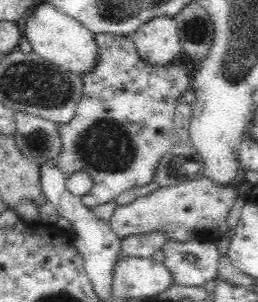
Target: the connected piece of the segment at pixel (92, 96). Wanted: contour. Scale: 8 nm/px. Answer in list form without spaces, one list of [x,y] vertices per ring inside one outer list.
[[[102,33],[95,35],[97,46],[96,66],[85,75],[78,76],[83,82],[80,102],[72,120],[66,124],[56,123],[60,136],[60,155],[56,163],[60,172],[70,177],[72,173],[84,171],[90,175],[93,185],[82,203],[86,207],[115,200],[120,193],[130,188],[143,187],[152,180],[162,158],[177,140],[175,130],[175,111],[185,91],[192,90],[190,72],[177,60],[166,66],[156,67],[140,58],[131,35]]]

